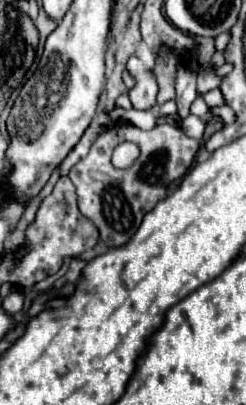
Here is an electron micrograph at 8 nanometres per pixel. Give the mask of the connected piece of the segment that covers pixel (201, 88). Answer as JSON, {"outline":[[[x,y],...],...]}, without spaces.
{"outline":[[[205,69],[197,77],[197,93],[199,95],[205,95],[207,91],[215,89],[219,83],[221,83],[221,77],[215,77],[215,71],[213,69]]]}

